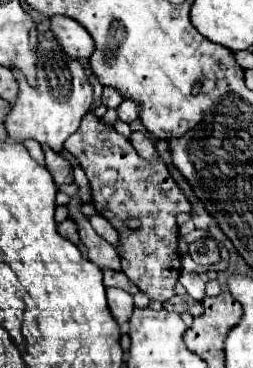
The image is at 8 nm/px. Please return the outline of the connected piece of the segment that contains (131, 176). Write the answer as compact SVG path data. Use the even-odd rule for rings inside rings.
M89 109L85 113L81 127L65 141L63 147L77 157L83 167L97 213L101 213L119 231L121 245L117 247L117 253L121 253L123 273L151 301L163 303L175 295L173 285L179 279L181 265L181 257L177 253L179 227L175 217L179 213L191 213L193 205L181 187L171 179L163 161L151 163L139 157L131 141L119 135L103 119L95 117L93 111L95 109ZM131 219L139 219L139 229L131 229L127 225Z

